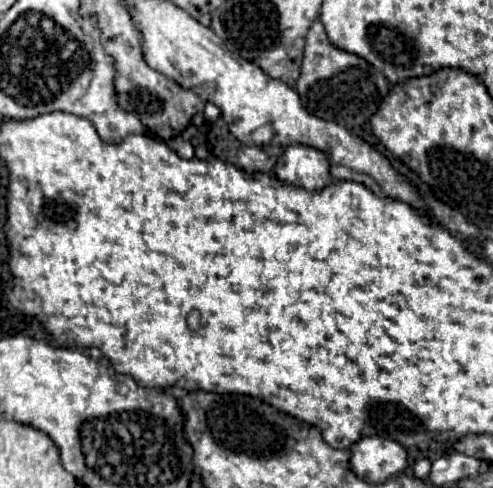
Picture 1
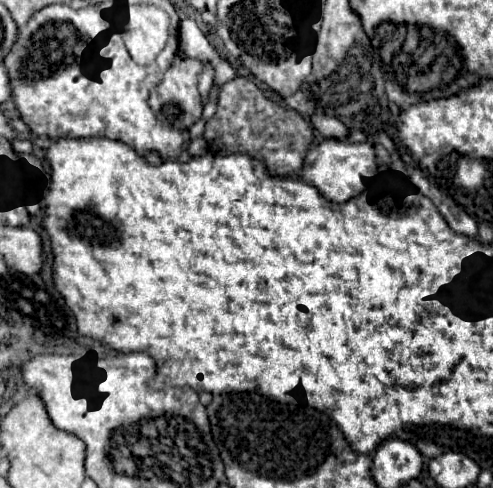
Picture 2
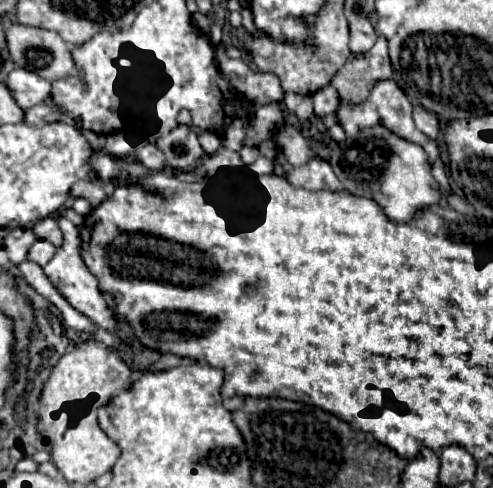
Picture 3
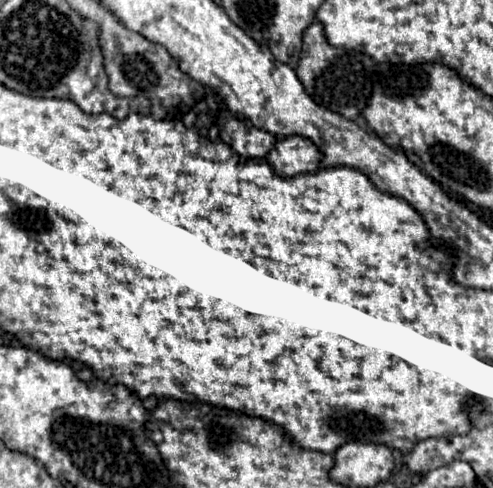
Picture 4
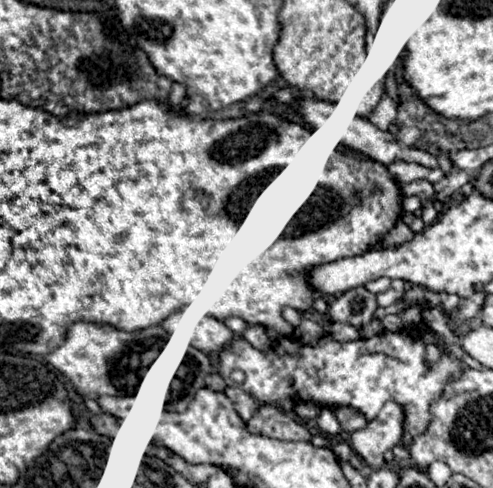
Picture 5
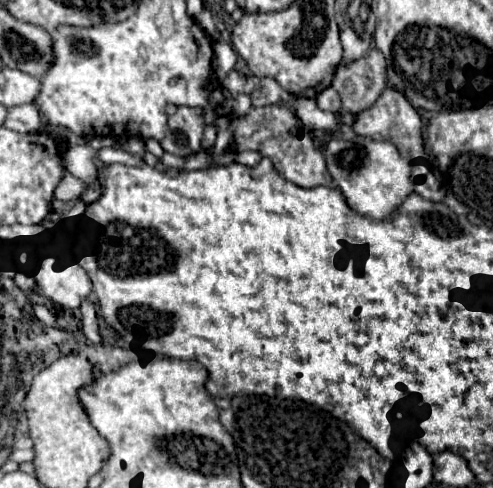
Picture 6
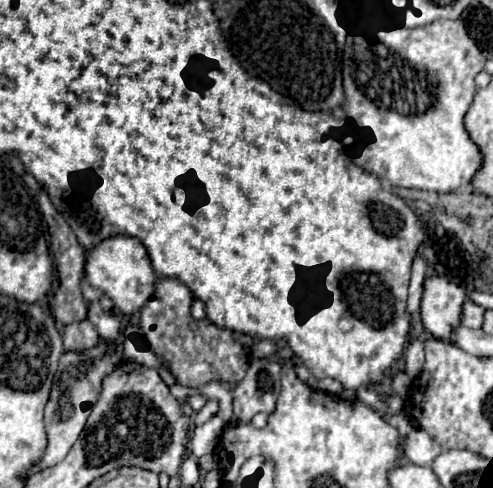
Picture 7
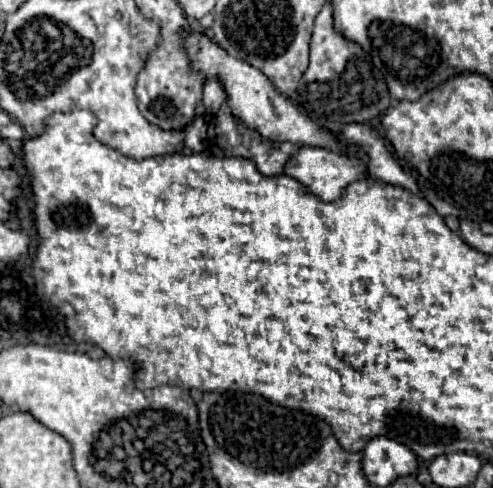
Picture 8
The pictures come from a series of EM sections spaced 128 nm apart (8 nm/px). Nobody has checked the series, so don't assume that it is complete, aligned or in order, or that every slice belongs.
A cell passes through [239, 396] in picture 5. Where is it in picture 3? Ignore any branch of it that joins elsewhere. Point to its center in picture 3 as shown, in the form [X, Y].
[323, 100]

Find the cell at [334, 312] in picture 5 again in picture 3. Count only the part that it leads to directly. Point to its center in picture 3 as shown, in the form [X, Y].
[182, 147]

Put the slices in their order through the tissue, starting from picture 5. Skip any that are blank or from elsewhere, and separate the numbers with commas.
5, 3, 6, 7, 2, 8, 1, 4

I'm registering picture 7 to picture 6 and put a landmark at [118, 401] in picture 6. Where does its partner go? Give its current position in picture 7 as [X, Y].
[425, 147]

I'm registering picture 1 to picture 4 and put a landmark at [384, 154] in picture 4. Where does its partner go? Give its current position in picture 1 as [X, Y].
[381, 160]

